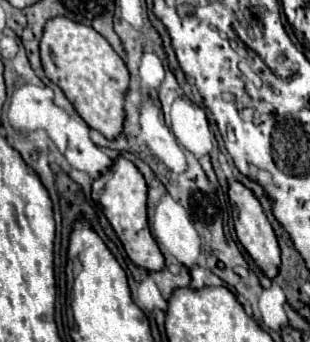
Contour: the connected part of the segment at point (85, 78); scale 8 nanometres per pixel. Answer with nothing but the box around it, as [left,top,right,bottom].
[40,17,128,139]

